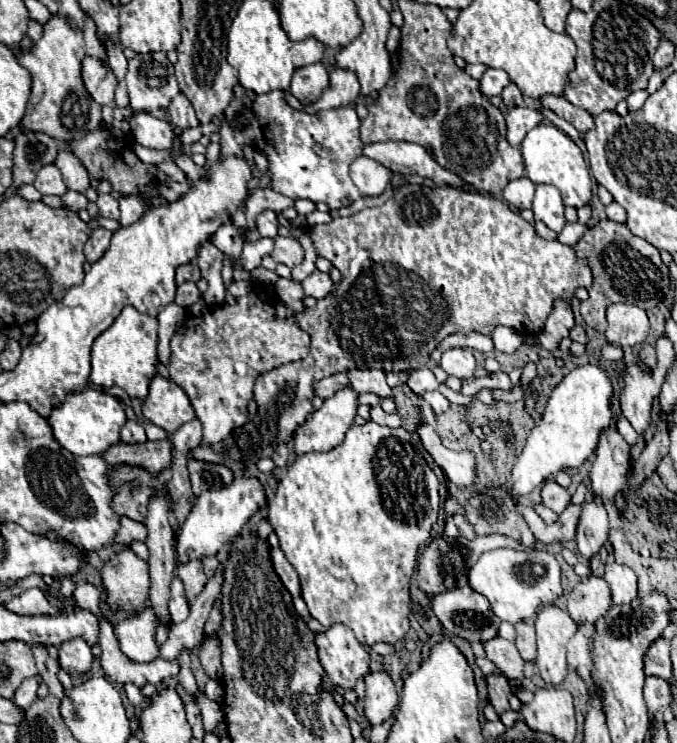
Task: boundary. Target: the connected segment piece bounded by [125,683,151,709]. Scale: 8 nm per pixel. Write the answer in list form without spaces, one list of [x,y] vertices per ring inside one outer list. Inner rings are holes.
[[[127,683],[127,685],[125,685],[125,691],[127,691],[129,701],[131,701],[137,709],[145,709],[147,705],[151,705],[151,697],[143,695],[143,693],[141,693],[141,689],[139,689],[139,687],[135,687],[133,683]]]

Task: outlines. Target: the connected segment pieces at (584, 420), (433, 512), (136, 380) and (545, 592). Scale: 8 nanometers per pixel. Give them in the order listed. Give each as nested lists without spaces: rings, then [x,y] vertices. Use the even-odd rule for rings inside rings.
[[[587,363],[569,371],[563,381],[553,389],[543,419],[533,427],[531,435],[527,437],[527,445],[521,451],[507,481],[509,493],[517,499],[543,485],[543,481],[551,479],[559,469],[579,467],[597,449],[601,431],[615,423],[611,399],[613,383],[605,369]]]
[[[367,421],[361,427],[353,425],[347,431],[347,435],[345,435],[345,439],[343,439],[343,443],[339,447],[335,447],[335,449],[331,449],[327,453],[305,453],[305,455],[297,457],[293,461],[293,465],[287,469],[281,483],[279,483],[275,501],[269,505],[267,521],[273,525],[287,561],[299,573],[303,601],[307,603],[309,613],[319,623],[323,623],[325,627],[331,627],[335,623],[343,623],[343,625],[351,627],[357,641],[363,643],[363,645],[373,645],[377,641],[393,645],[393,643],[401,641],[405,637],[405,633],[409,631],[409,613],[411,613],[409,583],[411,583],[411,577],[413,577],[413,571],[415,571],[417,553],[431,539],[431,527],[437,521],[437,513],[439,513],[439,483],[437,483],[435,473],[431,471],[431,467],[423,459],[423,455],[411,445],[411,433],[407,429],[403,429],[403,427],[391,429],[391,427],[383,427],[383,425],[377,425],[373,421]]]
[[[125,307],[121,315],[105,329],[91,347],[91,383],[97,387],[121,387],[129,397],[145,399],[149,383],[157,369],[157,319],[143,315],[133,307]]]
[[[493,549],[481,553],[479,561],[469,569],[469,585],[477,593],[491,601],[493,613],[507,621],[519,623],[531,619],[537,609],[553,603],[561,593],[561,569],[557,559],[547,551],[515,551],[515,549]],[[535,565],[541,565],[543,575],[535,573]]]

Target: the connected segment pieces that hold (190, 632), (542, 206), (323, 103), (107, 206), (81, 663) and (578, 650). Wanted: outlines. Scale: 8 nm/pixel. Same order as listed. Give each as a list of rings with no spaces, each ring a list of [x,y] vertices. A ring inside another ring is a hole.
[[[223,561],[213,579],[207,581],[205,591],[191,603],[191,613],[187,621],[173,625],[169,631],[167,641],[160,646],[159,657],[165,661],[175,661],[181,651],[193,651],[203,639],[203,625],[209,617],[209,611],[217,599],[221,599],[221,585],[223,585]]]
[[[537,185],[535,199],[533,199],[533,213],[535,213],[537,221],[543,221],[549,229],[559,233],[563,229],[563,225],[567,223],[563,209],[565,209],[565,205],[561,201],[557,187]]]
[[[333,69],[329,75],[329,87],[321,93],[319,101],[313,105],[307,105],[307,113],[315,113],[321,109],[337,109],[337,107],[347,107],[355,103],[359,97],[359,81],[355,73],[343,71],[343,69]]]
[[[99,195],[97,197],[97,209],[99,209],[101,217],[119,219],[119,201],[113,199],[111,195]]]
[[[75,637],[75,641],[65,641],[59,647],[59,665],[73,675],[83,675],[91,669],[93,653],[91,645],[83,641],[83,637]]]
[[[579,625],[577,633],[571,637],[569,645],[567,645],[567,663],[571,669],[575,669],[583,681],[587,683],[587,687],[591,687],[591,651],[589,651],[589,643],[591,643],[591,635],[593,635],[593,625]]]

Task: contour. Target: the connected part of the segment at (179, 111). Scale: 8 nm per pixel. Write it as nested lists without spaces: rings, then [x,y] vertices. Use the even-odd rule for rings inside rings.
[[[179,93],[179,95],[171,101],[167,113],[169,113],[169,119],[171,119],[181,131],[199,125],[197,117],[195,117],[195,111],[193,111],[193,105],[189,103],[189,99],[187,99],[183,93]]]

